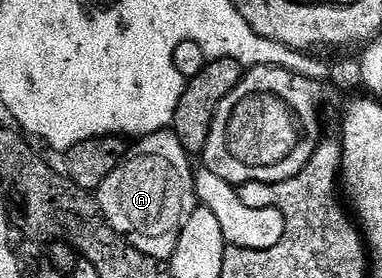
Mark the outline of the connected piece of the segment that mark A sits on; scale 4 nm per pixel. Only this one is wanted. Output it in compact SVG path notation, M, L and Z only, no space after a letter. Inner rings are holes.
M165 130L142 136L98 190L98 203L109 226L130 246L161 262L171 261L182 226L190 222L190 214L198 206L194 167L188 160L190 154L175 132Z

